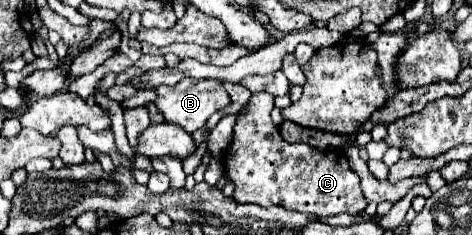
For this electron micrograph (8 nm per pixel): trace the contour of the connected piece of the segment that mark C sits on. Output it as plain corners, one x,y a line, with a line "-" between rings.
267,92
251,94
245,108
237,114
233,126
233,142
225,152
223,164
225,174
233,182
233,198
241,204
259,204
263,208
283,206
287,210
309,212
317,216
335,216
335,214
359,214
365,210
367,202
361,192
359,176
349,168
349,160
341,150
319,150
309,144
289,144
281,138
279,128
271,120
271,110
275,108
275,96

